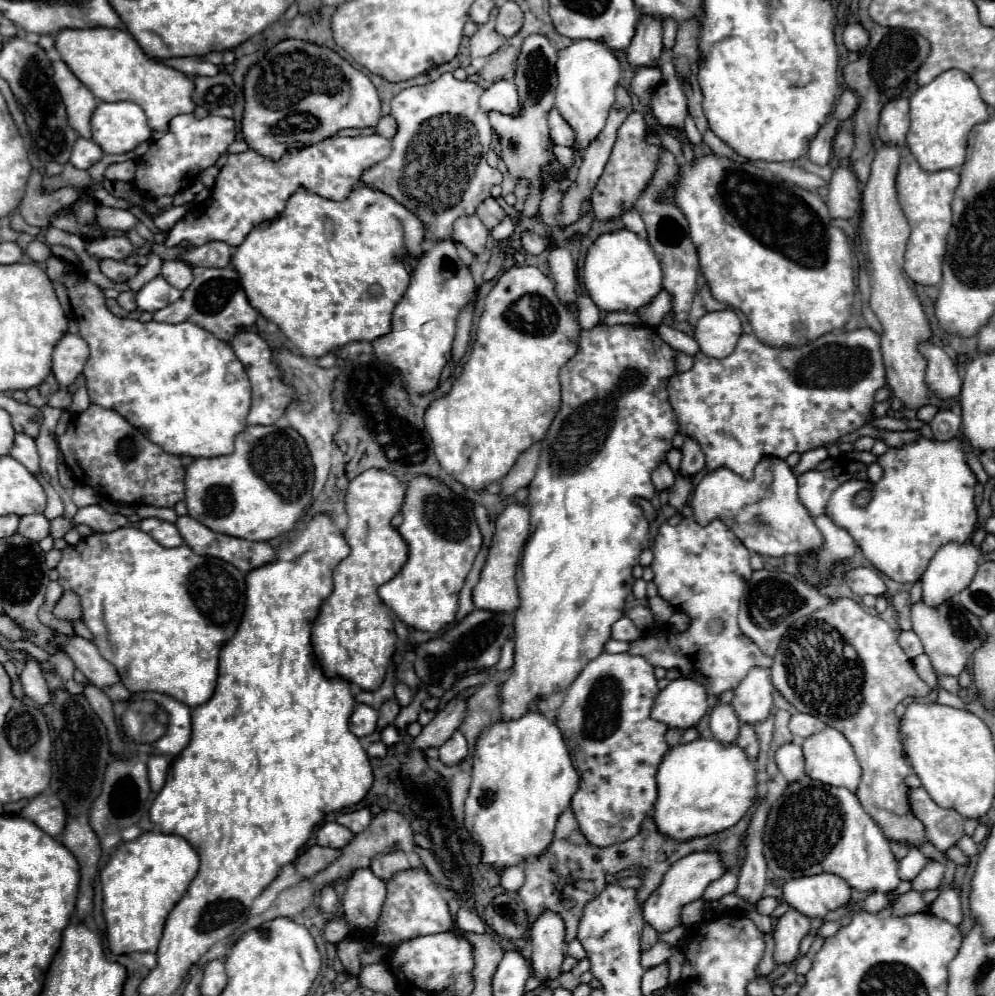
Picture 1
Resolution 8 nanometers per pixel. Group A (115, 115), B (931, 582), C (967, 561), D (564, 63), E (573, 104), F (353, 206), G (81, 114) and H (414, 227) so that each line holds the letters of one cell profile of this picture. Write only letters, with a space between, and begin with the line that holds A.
A
B C
D E
F H
G

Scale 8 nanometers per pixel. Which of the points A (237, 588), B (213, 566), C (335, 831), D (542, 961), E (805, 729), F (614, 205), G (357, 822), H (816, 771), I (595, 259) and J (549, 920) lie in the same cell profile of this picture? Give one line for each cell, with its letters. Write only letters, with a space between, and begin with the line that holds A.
A B
C
D J
E
F
G
H
I

